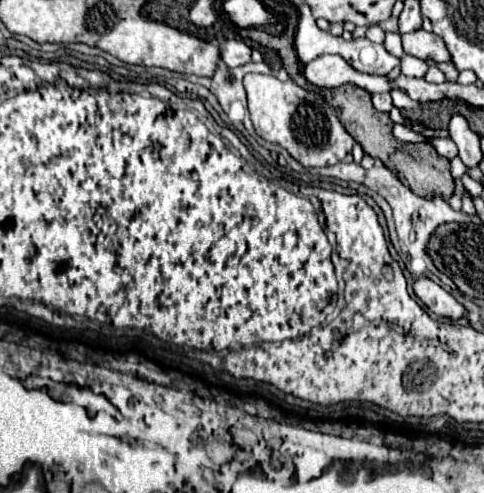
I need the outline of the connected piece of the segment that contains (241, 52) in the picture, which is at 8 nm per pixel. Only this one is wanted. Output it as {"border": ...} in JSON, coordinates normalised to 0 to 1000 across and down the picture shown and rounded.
{"border":[[[467,81],[463,85],[459,122],[467,126],[471,138],[492,138],[492,134],[512,130],[521,122],[517,114],[521,114],[521,101],[504,85],[492,85],[492,81]]]}

